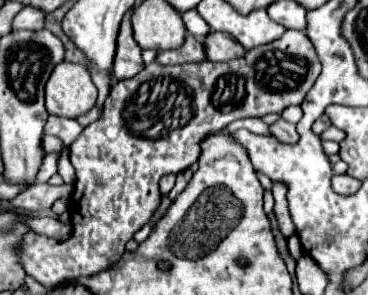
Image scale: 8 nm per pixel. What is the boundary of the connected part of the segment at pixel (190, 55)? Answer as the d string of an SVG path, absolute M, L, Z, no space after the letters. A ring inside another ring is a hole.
M187 34L185 44L177 50L165 50L159 52L157 62L159 64L187 64L187 62L203 62L205 56L205 44L201 40L197 40L195 36Z

